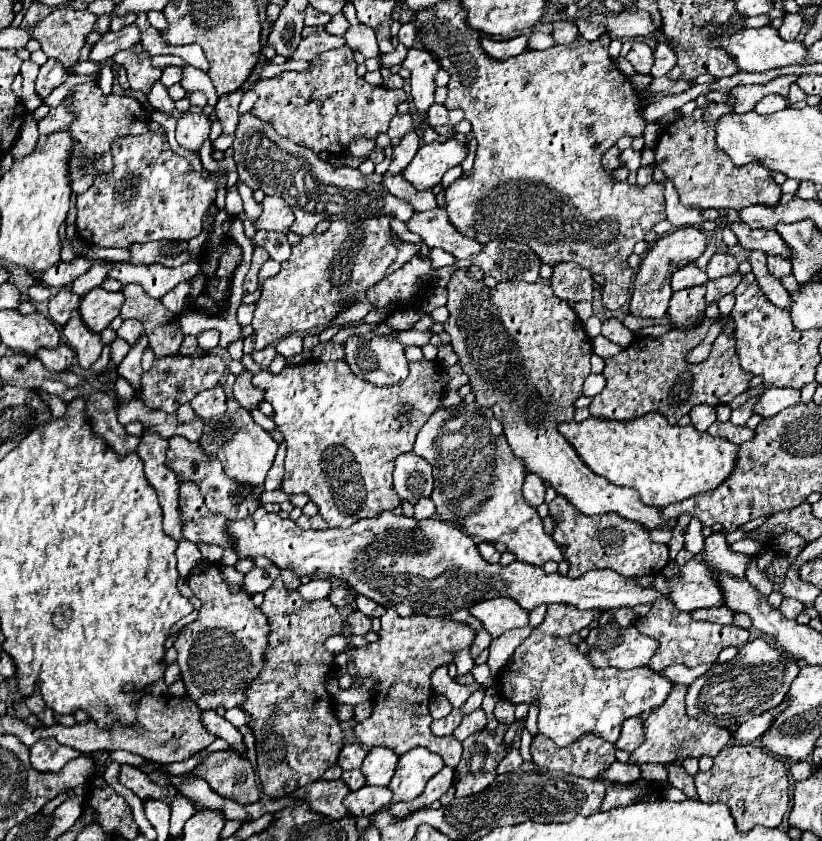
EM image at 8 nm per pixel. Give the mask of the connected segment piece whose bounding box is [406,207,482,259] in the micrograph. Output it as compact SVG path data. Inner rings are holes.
M440 207L422 211L422 213L414 213L412 219L406 221L406 227L408 227L408 231L420 235L422 241L430 249L440 247L440 249L452 253L456 259L466 259L482 249L482 245L478 241L458 233L450 225L446 211L442 211Z

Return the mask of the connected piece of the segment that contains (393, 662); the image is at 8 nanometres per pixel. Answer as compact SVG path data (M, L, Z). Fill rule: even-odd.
M388 609L386 615L380 617L380 623L382 627L378 631L376 643L368 643L364 647L350 647L344 635L332 635L330 639L326 639L326 649L332 655L338 655L338 653L348 655L348 659L352 661L356 669L356 677L372 679L376 683L374 699L370 699L372 715L354 727L354 735L362 745L368 745L368 747L384 745L384 747L390 747L396 755L406 753L410 747L422 745L430 751L436 751L448 765L438 775L434 775L432 781L426 783L426 789L420 797L412 801L400 801L400 803L390 805L388 811L394 817L406 817L408 813L430 807L454 783L452 767L456 767L460 761L462 745L452 735L434 737L430 731L430 725L434 721L428 711L428 703L434 693L430 685L430 675L436 667L448 665L458 651L470 649L476 637L476 631L468 627L466 623L452 621L448 617L428 617L428 615L400 617L394 609Z

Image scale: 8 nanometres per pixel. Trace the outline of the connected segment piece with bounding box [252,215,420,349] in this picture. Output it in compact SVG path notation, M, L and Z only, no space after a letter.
M390 215L386 217L370 217L358 223L350 221L332 221L330 227L320 235L306 235L298 245L292 247L292 255L282 263L282 269L278 275L268 277L262 283L262 297L256 303L252 327L254 327L254 345L268 347L272 343L278 343L280 339L302 333L310 329L322 329L326 323L330 323L338 315L338 303L344 299L350 299L354 293L366 291L374 283L382 281L396 269L400 269L414 253L418 253L418 245L412 243L394 243L390 241Z

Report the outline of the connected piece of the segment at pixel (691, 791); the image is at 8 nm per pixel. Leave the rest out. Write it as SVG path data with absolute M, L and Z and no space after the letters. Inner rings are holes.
M678 763L668 765L668 783L672 783L672 785L678 787L682 793L686 793L688 799L698 801L696 787L694 787L694 779L684 771L682 765L678 765Z

